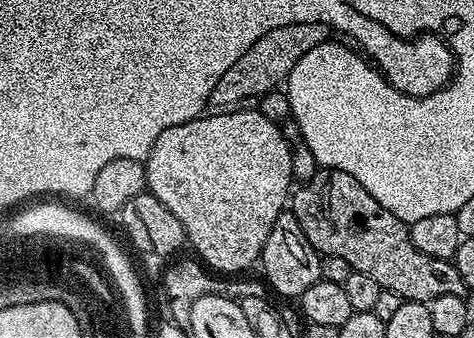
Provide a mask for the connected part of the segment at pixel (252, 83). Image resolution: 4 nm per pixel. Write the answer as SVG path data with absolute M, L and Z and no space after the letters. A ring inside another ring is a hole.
M269 29L269 33L261 33L249 49L237 56L237 61L225 69L217 85L213 85L213 93L209 93L208 104L215 109L227 109L239 105L242 99L258 100L267 91L274 91L286 80L287 74L297 65L301 56L314 47L317 39L309 33L309 29Z

